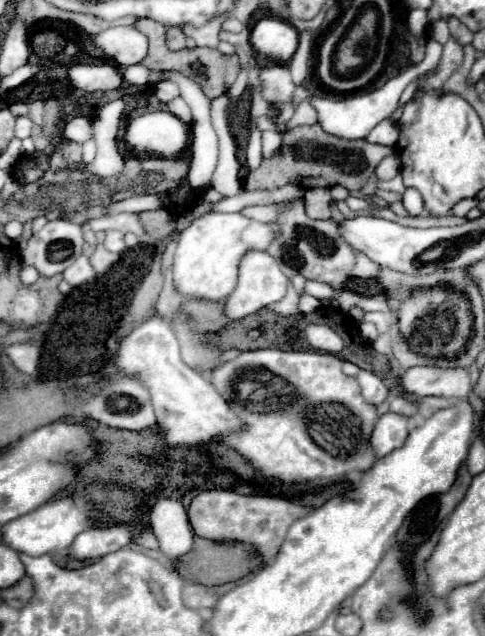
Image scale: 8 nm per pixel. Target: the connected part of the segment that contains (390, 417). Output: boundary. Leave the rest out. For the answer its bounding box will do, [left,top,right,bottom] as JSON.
[371,412,409,458]

